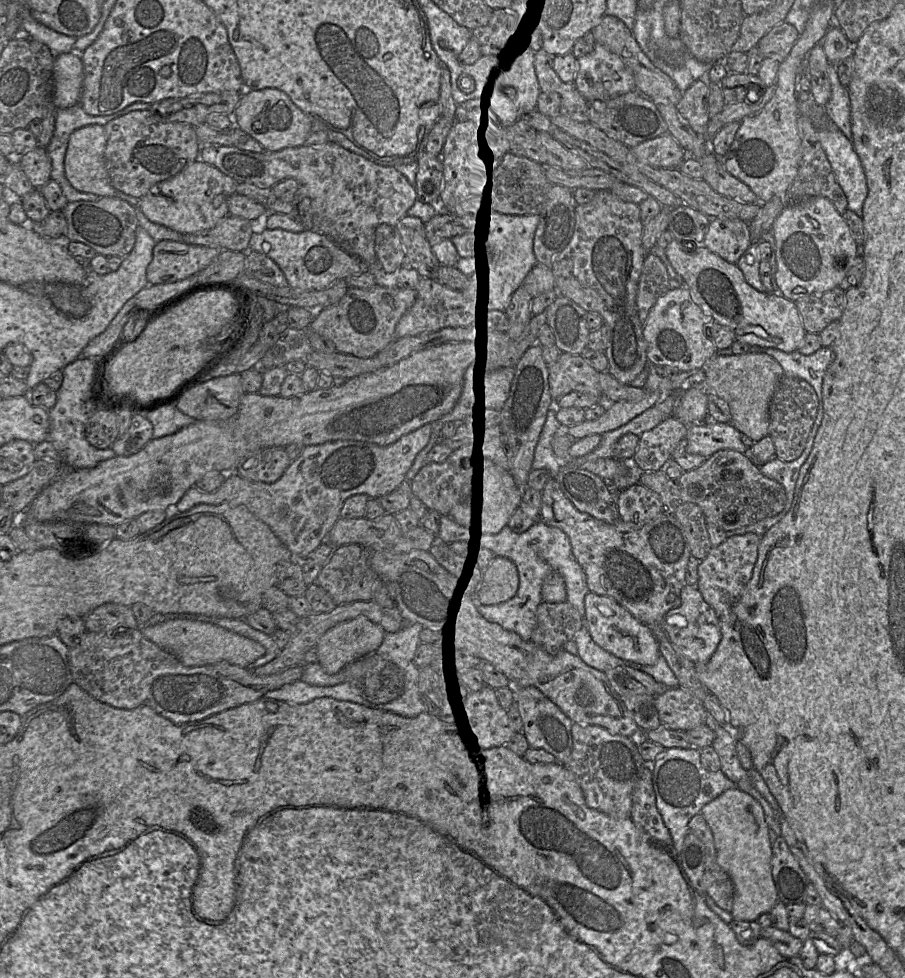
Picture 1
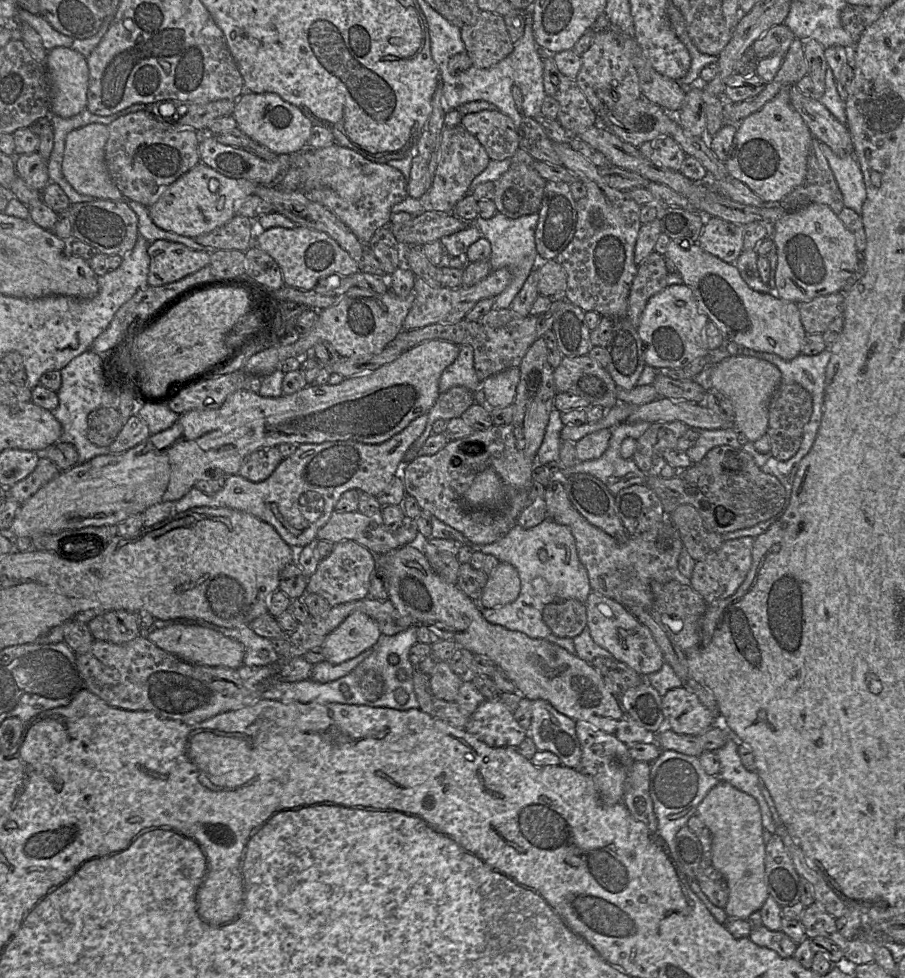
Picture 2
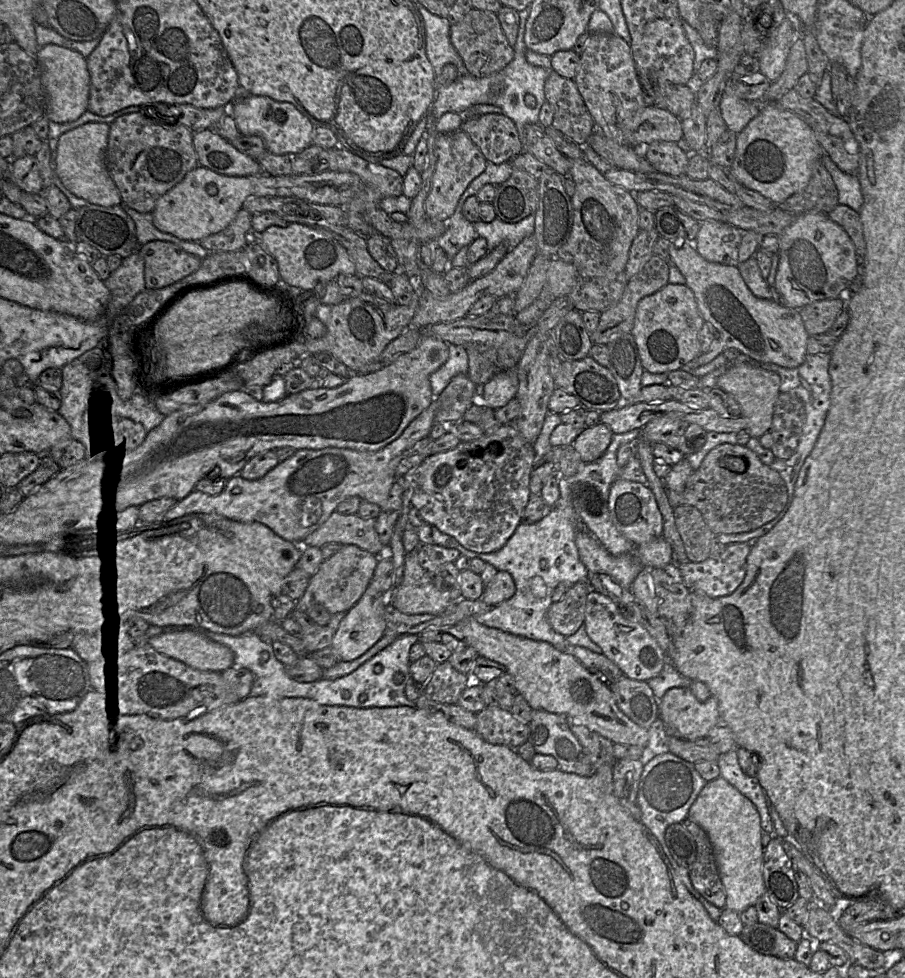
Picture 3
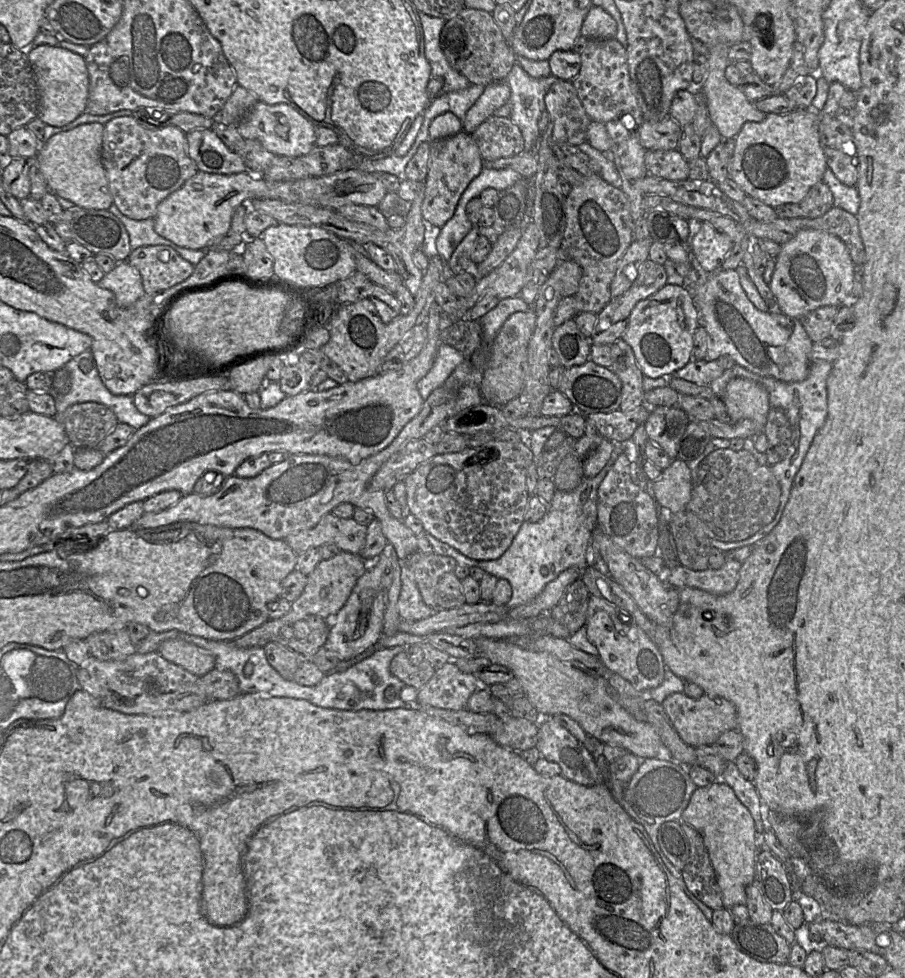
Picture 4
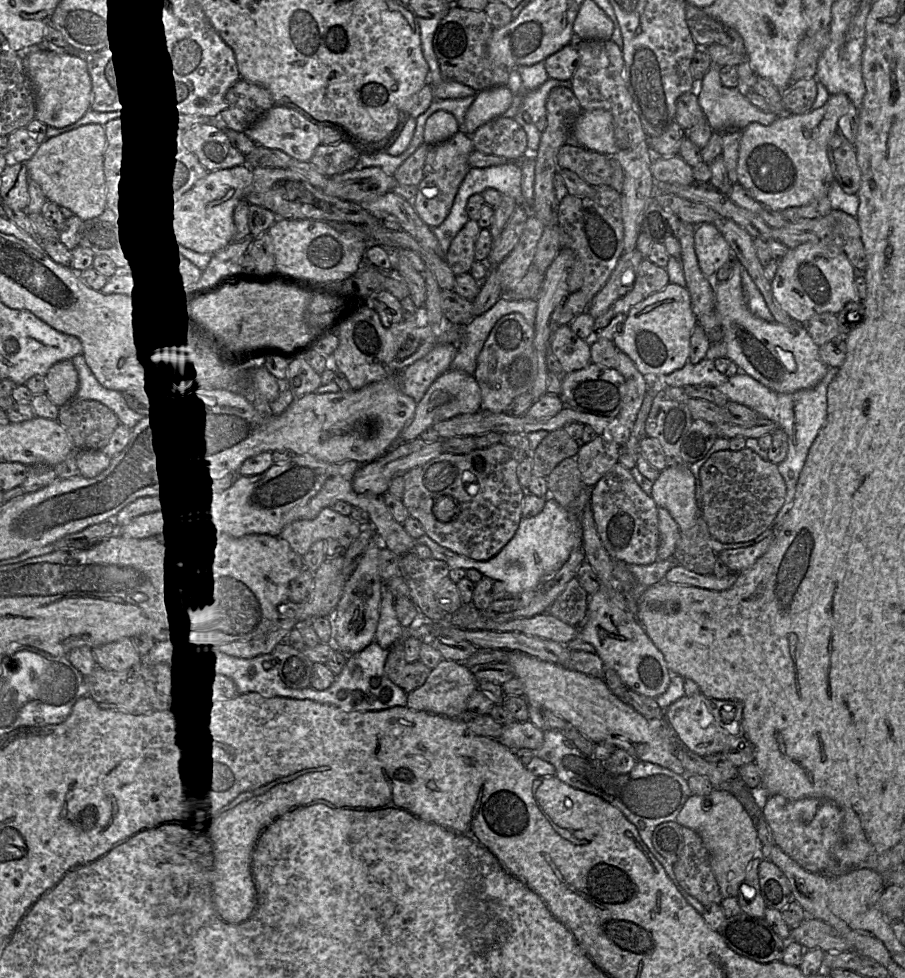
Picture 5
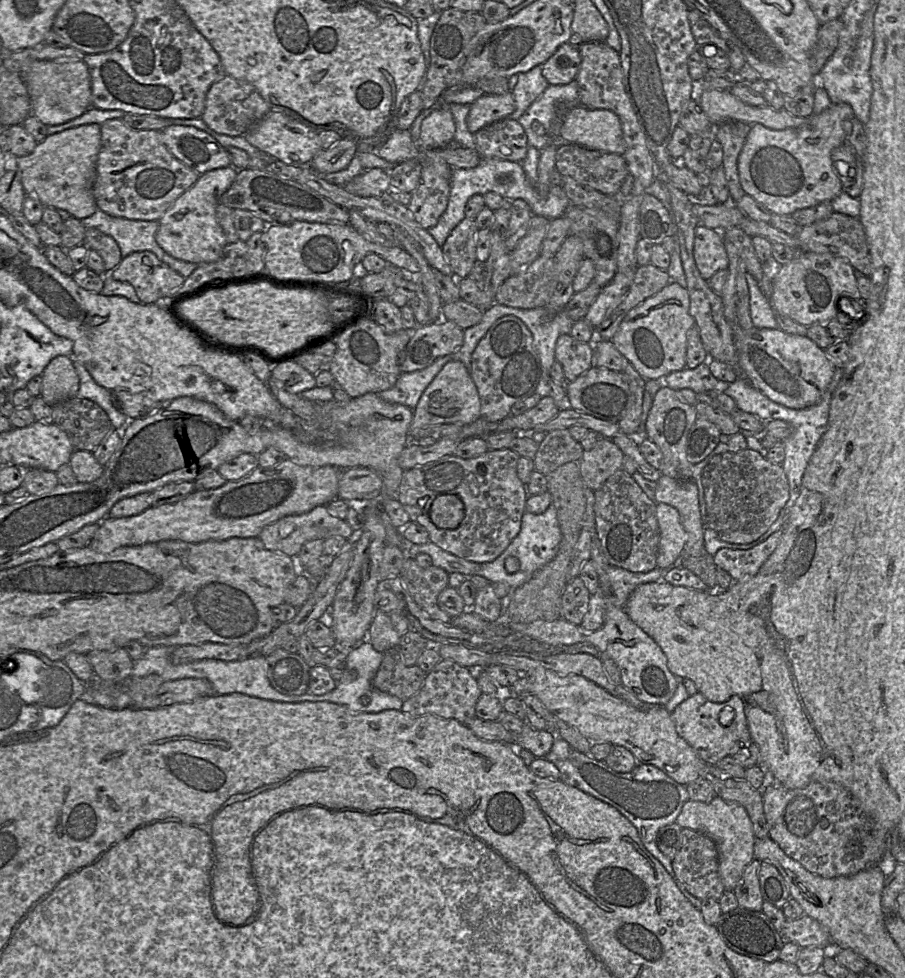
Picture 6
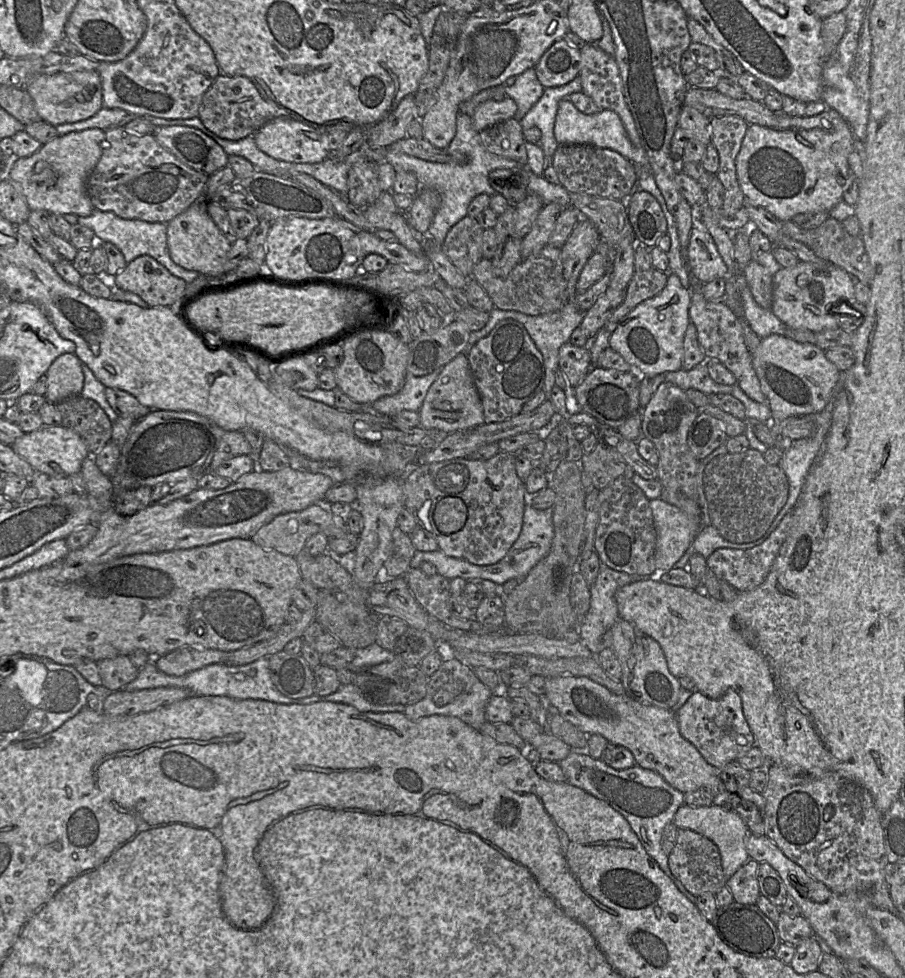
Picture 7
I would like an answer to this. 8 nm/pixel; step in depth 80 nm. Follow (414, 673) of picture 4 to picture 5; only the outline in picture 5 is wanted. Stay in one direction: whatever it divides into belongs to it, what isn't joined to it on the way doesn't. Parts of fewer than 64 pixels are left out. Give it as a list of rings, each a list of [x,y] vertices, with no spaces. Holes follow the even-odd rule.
[[[401,642],[390,649],[384,670],[387,677],[406,693],[421,687],[431,672],[421,661],[406,662]]]

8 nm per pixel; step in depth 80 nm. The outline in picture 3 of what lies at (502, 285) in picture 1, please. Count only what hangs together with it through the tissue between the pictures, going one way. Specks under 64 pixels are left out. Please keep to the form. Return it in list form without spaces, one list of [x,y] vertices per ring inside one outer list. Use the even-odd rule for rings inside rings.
[[[530,215],[517,223],[506,223],[495,218],[490,223],[479,220],[473,225],[478,237],[486,240],[488,251],[500,244],[507,244],[512,249],[523,239],[534,234],[535,216]]]

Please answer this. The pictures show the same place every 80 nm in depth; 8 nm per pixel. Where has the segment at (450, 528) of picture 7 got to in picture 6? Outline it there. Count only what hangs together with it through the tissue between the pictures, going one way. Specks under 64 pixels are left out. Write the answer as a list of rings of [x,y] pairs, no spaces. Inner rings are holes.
[[[440,495],[433,501],[429,514],[436,527],[456,529],[465,516],[464,504],[457,495]]]

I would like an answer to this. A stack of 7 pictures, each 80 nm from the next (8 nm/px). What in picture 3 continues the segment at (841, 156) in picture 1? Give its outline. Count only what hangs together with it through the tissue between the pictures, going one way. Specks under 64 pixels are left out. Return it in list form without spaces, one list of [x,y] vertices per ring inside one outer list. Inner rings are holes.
[[[825,153],[822,156],[822,162],[836,185],[839,204],[848,206],[859,213],[863,204],[863,195],[857,174],[841,171]]]

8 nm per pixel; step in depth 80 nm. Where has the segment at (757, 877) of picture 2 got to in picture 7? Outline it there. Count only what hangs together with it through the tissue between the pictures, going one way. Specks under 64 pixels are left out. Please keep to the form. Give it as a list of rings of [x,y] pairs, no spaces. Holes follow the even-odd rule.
[[[683,804],[676,811],[673,822],[678,828],[690,829],[700,833],[717,845],[726,880],[750,859],[746,849],[749,829],[743,818],[731,808],[716,804],[701,807]]]

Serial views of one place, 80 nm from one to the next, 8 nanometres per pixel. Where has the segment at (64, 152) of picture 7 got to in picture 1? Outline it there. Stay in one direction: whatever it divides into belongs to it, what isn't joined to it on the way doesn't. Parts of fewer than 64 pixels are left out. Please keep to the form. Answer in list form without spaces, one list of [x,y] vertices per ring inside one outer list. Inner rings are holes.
[[[103,125],[84,126],[70,135],[64,167],[66,178],[76,190],[99,197],[117,197],[117,189],[111,184],[105,167],[105,148],[106,132]]]

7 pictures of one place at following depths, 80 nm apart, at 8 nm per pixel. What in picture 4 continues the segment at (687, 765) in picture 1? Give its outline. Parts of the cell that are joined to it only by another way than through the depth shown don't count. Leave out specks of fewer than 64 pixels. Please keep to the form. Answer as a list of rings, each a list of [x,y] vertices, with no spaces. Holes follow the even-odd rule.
[[[657,758],[641,759],[637,771],[627,784],[623,797],[618,800],[624,810],[647,832],[656,850],[659,850],[657,834],[660,826],[669,821],[680,821],[691,795],[697,789],[687,766],[676,760]]]

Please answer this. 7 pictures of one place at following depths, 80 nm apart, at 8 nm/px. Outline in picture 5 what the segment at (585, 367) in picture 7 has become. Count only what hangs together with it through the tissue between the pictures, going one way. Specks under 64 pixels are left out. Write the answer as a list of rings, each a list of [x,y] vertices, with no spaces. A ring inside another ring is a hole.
[[[560,325],[550,340],[550,351],[563,367],[564,374],[587,367],[591,361],[591,341],[579,338],[570,325]]]

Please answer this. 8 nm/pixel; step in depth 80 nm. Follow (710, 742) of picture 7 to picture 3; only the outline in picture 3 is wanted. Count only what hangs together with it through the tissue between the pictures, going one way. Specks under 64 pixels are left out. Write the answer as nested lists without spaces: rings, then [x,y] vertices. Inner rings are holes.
[[[689,687],[667,690],[659,700],[659,715],[668,733],[691,741],[706,738],[720,724],[717,699],[699,701]]]

